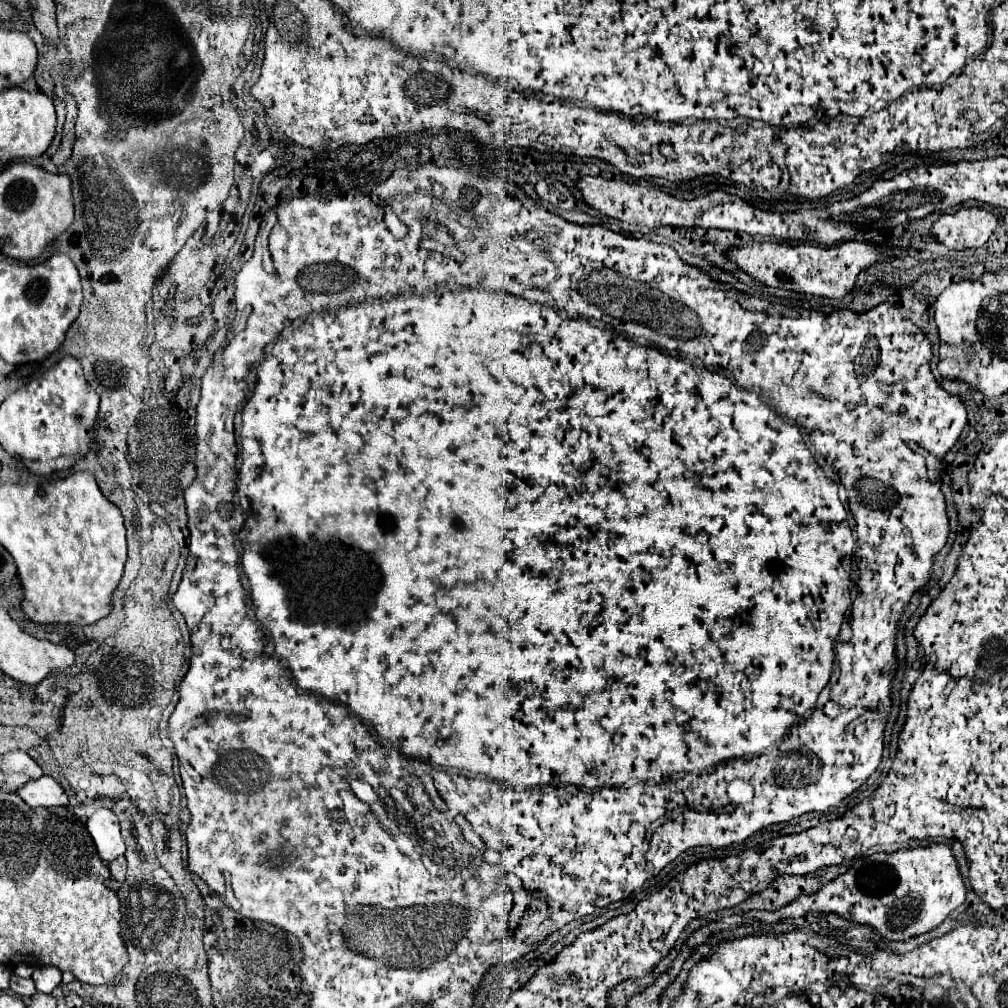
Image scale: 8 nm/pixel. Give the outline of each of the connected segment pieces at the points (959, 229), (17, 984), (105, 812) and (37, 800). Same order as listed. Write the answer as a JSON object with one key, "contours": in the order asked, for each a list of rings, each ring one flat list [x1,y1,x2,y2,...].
{"contours":[[[966,208,954,214,942,214,930,228,930,236,948,250,960,252,966,248,980,248,994,232,998,216,982,208]],[[12,976,10,980,10,988,20,994,20,996,32,996,36,992,34,980,32,978,20,978,20,976]],[[98,808,86,822,90,836,98,848,98,854,104,862,112,862,124,854,124,840,120,834,118,816,108,808]],[[42,776,18,790,20,798,32,808,68,806,68,796,52,776]]]}

